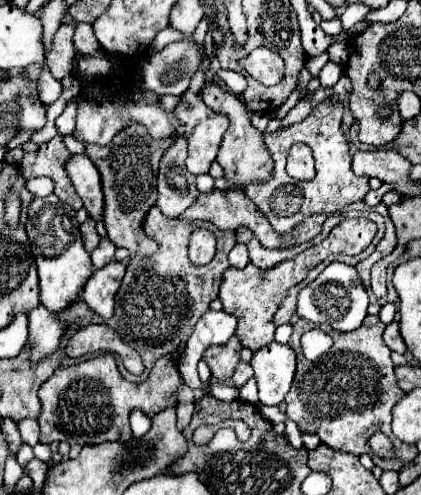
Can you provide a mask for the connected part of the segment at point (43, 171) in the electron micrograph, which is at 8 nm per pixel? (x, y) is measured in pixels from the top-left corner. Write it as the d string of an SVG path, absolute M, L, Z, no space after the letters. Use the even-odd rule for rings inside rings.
M55 135L51 141L47 143L23 143L23 159L19 163L19 173L25 179L33 179L38 177L49 177L55 181L55 195L71 205L75 211L79 211L83 207L79 195L75 193L75 187L65 171L65 163L71 159L69 149L63 143L61 135Z

